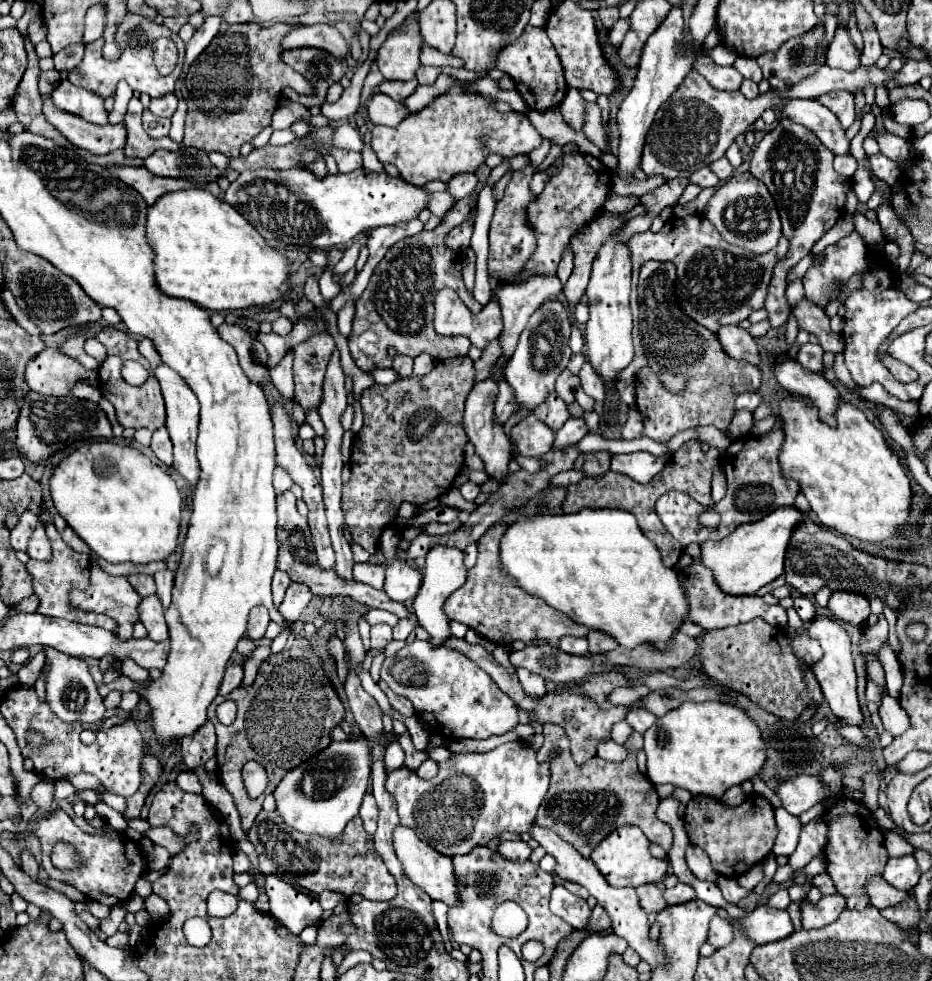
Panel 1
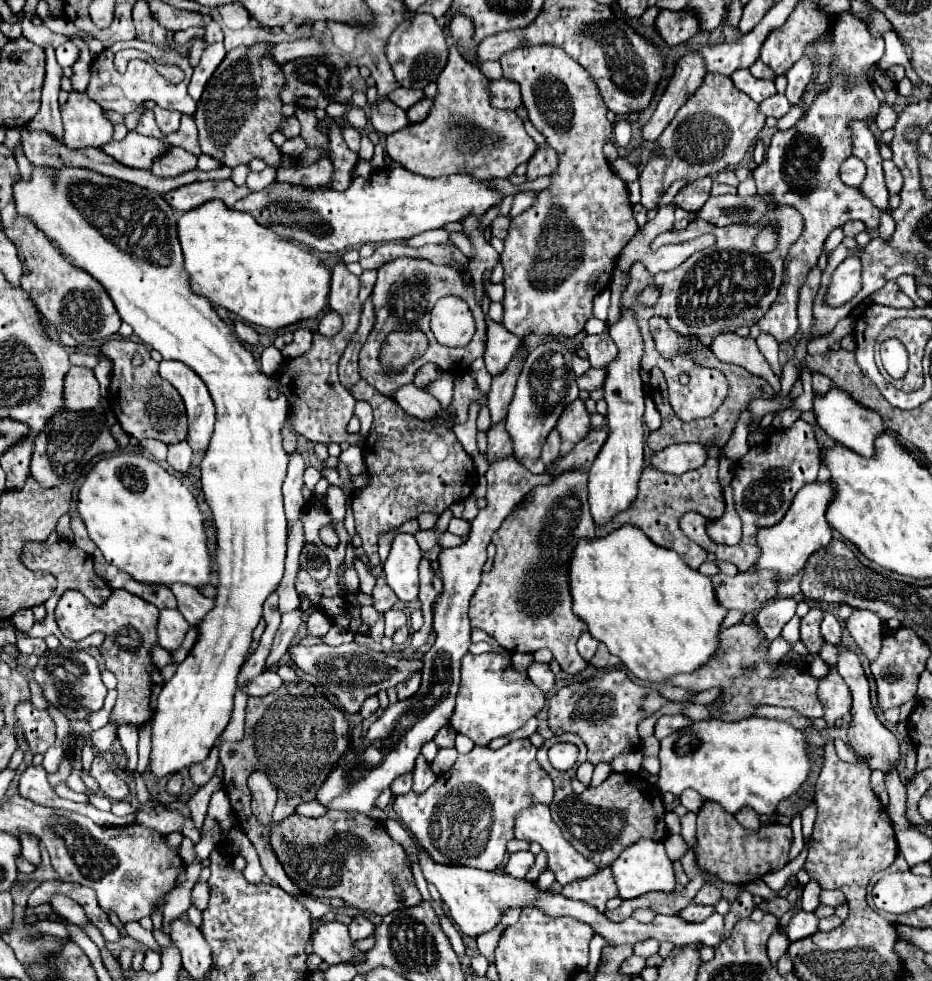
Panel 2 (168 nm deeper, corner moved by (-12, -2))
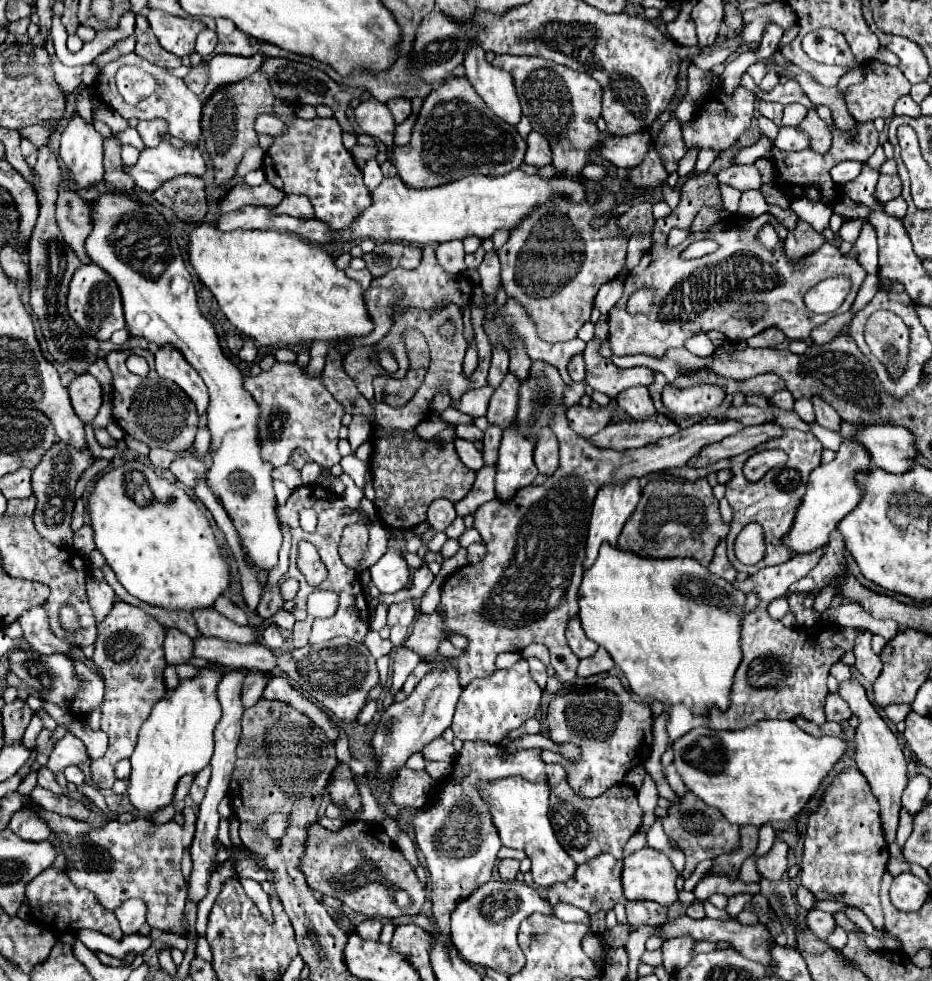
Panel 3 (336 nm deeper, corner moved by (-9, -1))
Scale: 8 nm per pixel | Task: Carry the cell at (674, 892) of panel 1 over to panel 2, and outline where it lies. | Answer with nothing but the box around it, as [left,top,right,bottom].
[694,884,720,904]

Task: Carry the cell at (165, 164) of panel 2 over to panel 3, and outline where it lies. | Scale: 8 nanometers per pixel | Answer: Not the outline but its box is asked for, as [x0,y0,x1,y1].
[153,175,207,221]

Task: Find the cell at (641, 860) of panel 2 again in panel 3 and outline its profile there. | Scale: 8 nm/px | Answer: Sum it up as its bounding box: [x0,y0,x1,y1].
[621,847,677,905]

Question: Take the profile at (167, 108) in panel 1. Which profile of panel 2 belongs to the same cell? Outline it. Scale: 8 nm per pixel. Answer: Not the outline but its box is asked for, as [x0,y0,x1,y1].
[154,106,180,136]

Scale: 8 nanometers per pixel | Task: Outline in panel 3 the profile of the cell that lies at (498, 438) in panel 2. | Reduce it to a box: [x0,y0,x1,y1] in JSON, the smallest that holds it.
[455,465,495,517]

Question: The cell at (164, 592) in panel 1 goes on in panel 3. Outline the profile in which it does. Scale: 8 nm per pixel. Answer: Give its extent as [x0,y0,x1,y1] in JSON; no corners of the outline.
[191,607,255,643]

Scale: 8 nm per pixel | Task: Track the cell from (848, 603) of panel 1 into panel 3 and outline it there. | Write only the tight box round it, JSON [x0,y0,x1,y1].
[853,629,881,683]

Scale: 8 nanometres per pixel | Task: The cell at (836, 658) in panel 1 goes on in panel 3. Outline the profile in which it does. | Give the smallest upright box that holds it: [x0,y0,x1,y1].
[839,677,907,843]

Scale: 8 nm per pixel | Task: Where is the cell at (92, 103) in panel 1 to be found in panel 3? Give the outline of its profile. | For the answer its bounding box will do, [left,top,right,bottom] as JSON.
[59,113,103,189]

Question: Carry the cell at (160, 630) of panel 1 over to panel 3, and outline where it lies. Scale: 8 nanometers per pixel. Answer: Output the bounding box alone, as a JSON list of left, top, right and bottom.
[163,627,193,665]

